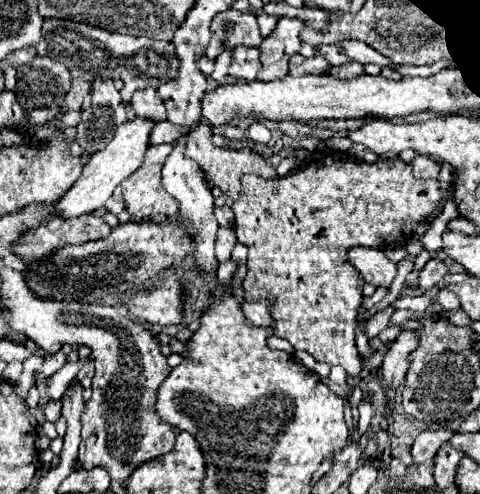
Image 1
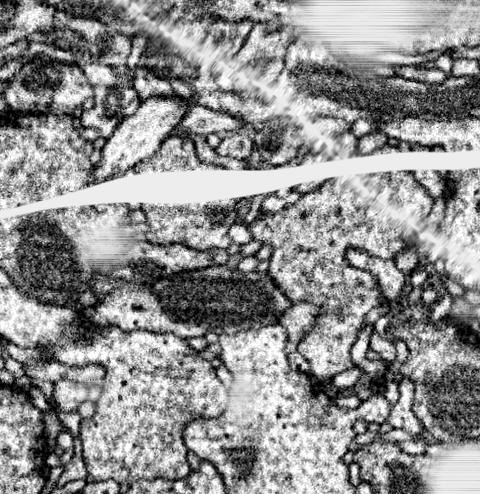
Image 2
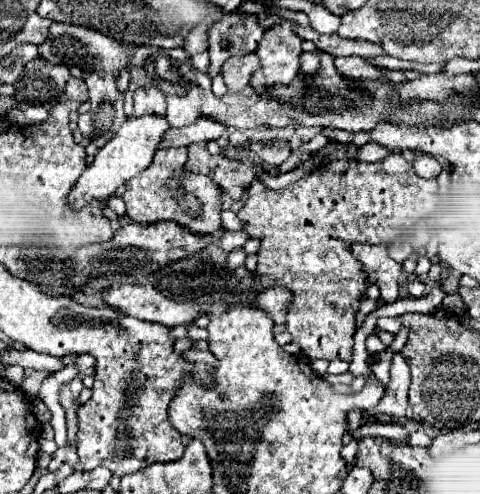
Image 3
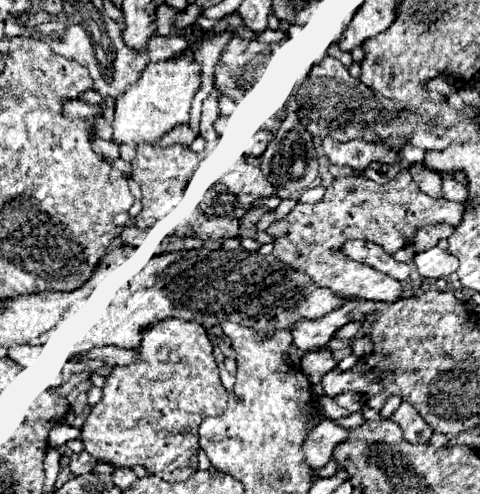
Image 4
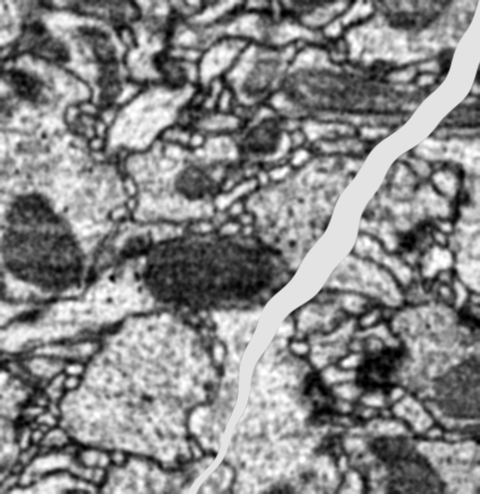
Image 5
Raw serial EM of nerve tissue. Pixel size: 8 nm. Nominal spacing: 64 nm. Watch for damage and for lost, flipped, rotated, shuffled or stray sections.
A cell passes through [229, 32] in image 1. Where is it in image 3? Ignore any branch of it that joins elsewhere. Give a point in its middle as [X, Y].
[233, 36]

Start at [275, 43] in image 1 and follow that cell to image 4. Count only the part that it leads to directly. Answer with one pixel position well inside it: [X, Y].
[247, 72]

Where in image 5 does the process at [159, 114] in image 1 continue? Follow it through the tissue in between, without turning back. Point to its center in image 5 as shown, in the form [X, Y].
[151, 30]

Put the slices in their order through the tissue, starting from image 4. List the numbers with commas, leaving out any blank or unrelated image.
4, 5, 2, 3, 1

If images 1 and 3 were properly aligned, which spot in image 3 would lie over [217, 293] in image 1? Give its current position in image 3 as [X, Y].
[222, 289]

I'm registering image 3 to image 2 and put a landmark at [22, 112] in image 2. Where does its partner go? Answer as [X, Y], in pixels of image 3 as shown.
[18, 116]

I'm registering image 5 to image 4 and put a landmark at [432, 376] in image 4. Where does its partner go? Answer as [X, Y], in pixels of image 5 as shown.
[438, 377]

